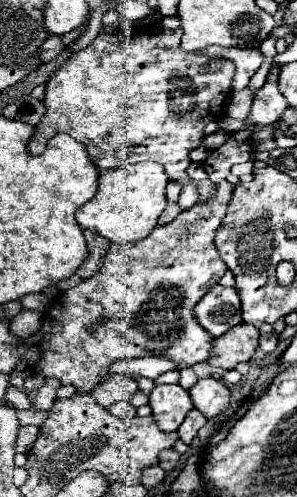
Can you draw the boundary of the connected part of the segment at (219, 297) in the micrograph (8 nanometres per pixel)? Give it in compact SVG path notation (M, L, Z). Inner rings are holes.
M215 284L193 310L199 324L211 332L213 338L225 334L229 328L237 326L241 320L241 298L237 288L225 288Z

